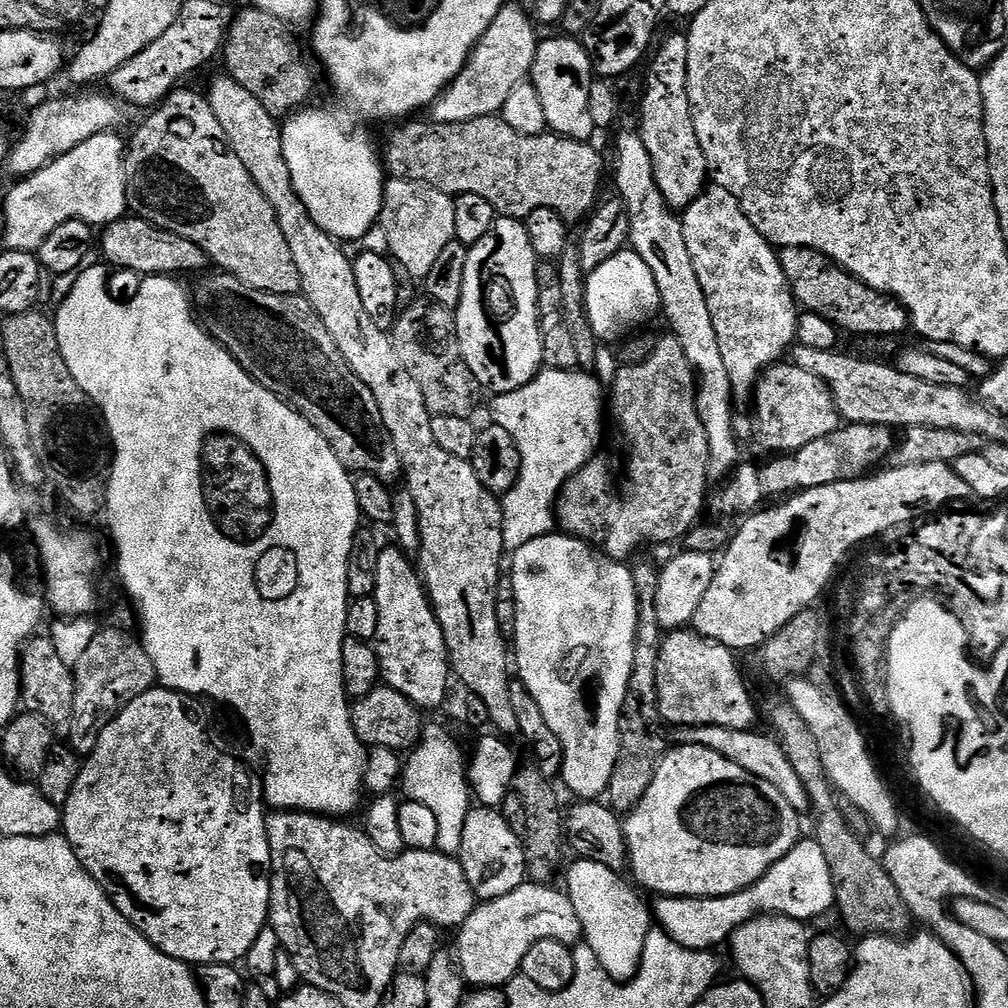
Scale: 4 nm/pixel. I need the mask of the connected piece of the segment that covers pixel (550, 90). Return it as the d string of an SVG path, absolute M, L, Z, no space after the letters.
M559 34L553 40L541 39L536 46L536 61L530 73L530 82L538 90L538 98L542 98L542 110L546 113L546 122L555 135L567 136L569 140L591 141L597 135L594 118L590 116L590 86L594 79L592 60L588 49L579 39Z

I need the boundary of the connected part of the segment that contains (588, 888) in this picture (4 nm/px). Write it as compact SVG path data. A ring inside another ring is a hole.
M575 859L566 876L565 891L578 914L584 942L594 950L606 974L616 984L626 984L640 970L645 942L652 931L652 912L638 896L639 891L624 882L621 873L602 863ZM638 893L638 894L637 894Z

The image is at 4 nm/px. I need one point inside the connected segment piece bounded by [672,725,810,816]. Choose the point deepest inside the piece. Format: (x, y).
(760, 755)

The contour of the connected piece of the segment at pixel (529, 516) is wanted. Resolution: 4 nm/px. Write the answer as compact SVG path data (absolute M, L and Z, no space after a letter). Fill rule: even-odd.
M548 366L526 387L499 393L493 400L496 401L492 404L491 423L502 426L502 430L506 430L510 438L514 438L522 458L518 482L502 496L504 547L509 553L514 553L526 546L526 542L534 542L534 538L542 538L553 531L554 509L564 483L593 459L595 452L592 451L600 436L600 384L584 372L563 372L560 368Z

